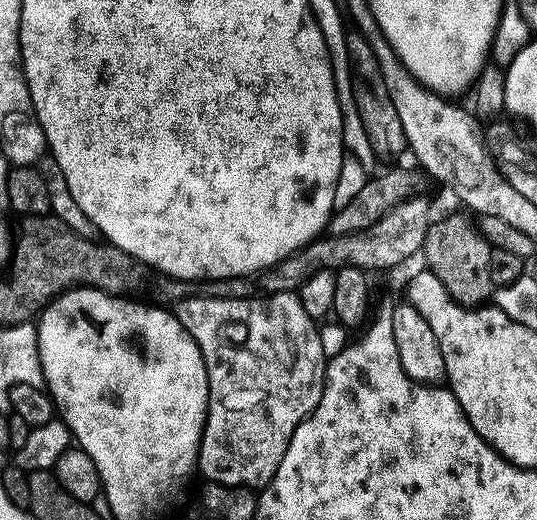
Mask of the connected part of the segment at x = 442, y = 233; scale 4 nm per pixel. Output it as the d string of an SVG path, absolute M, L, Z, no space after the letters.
M453 212L441 221L438 219L430 223L423 257L425 256L426 262L429 263L426 264L428 271L433 272L439 282L443 282L447 294L451 294L455 302L466 306L481 306L490 299L495 288L491 282L493 245L481 232L478 221L472 215L461 212Z

